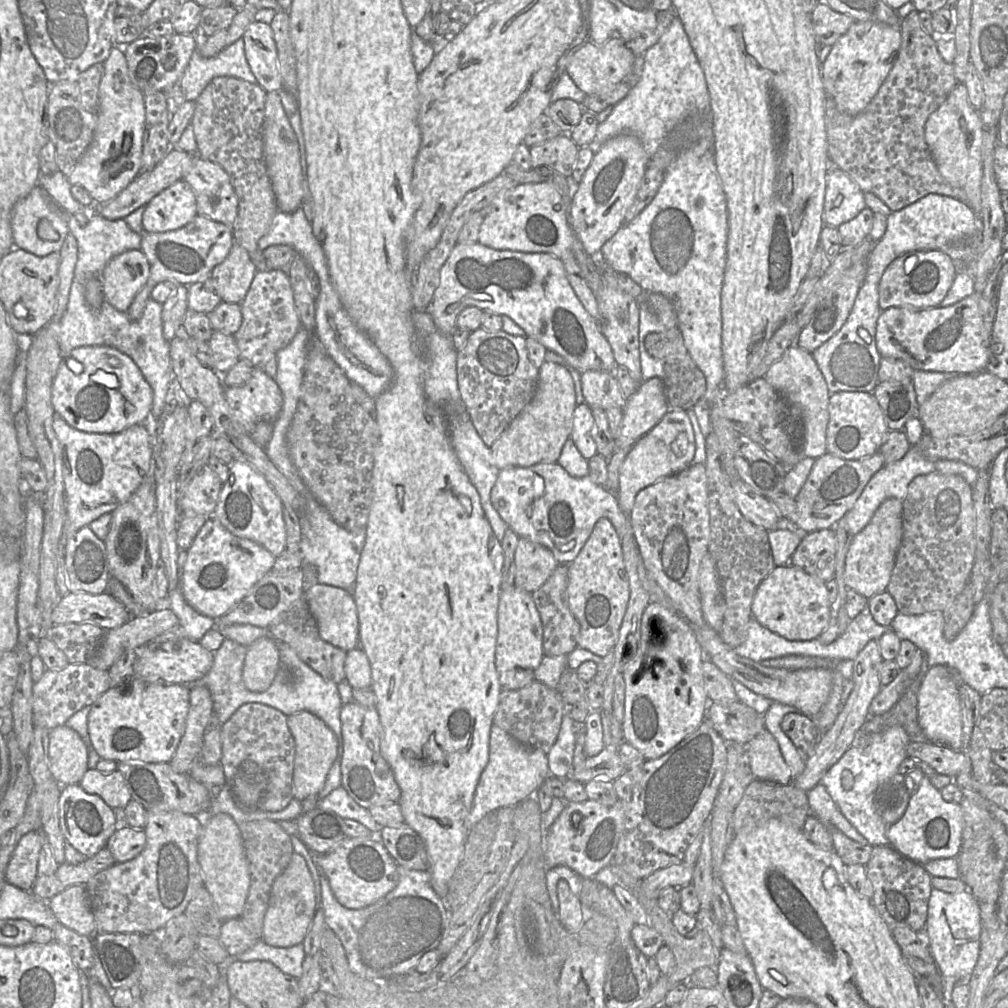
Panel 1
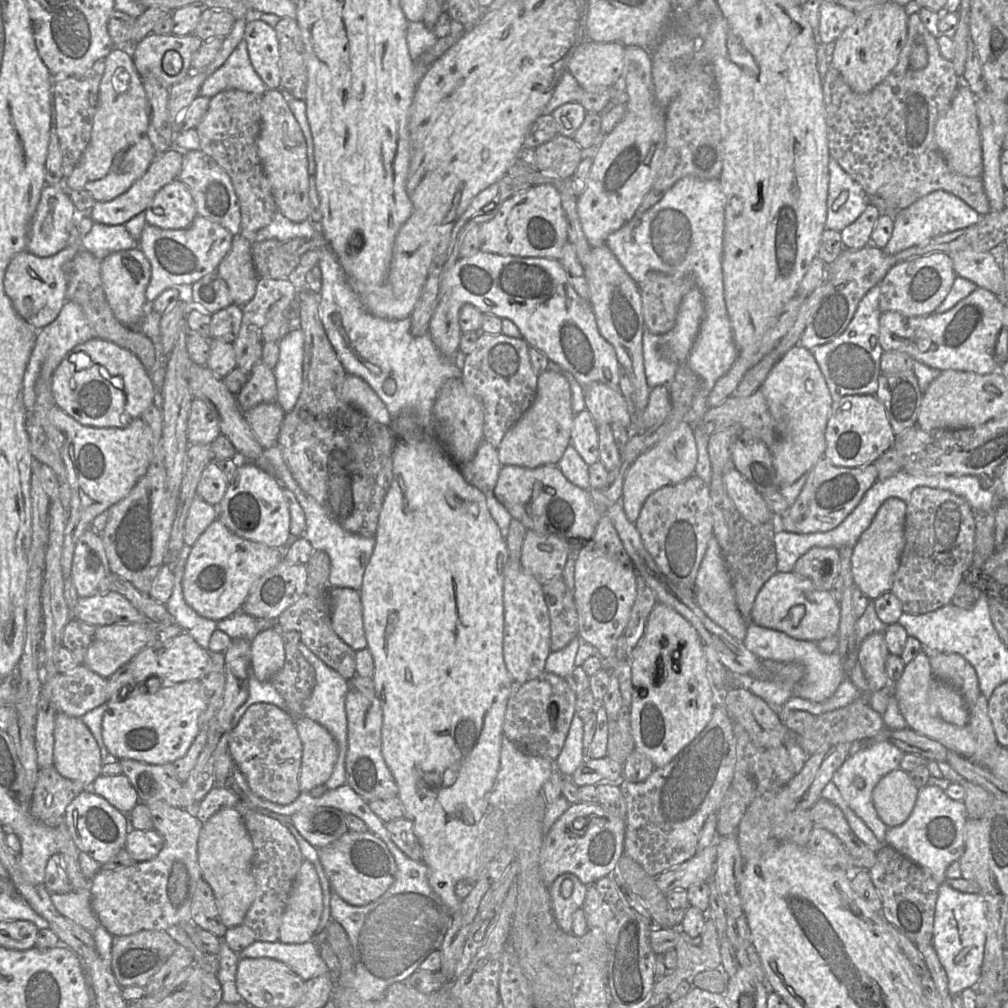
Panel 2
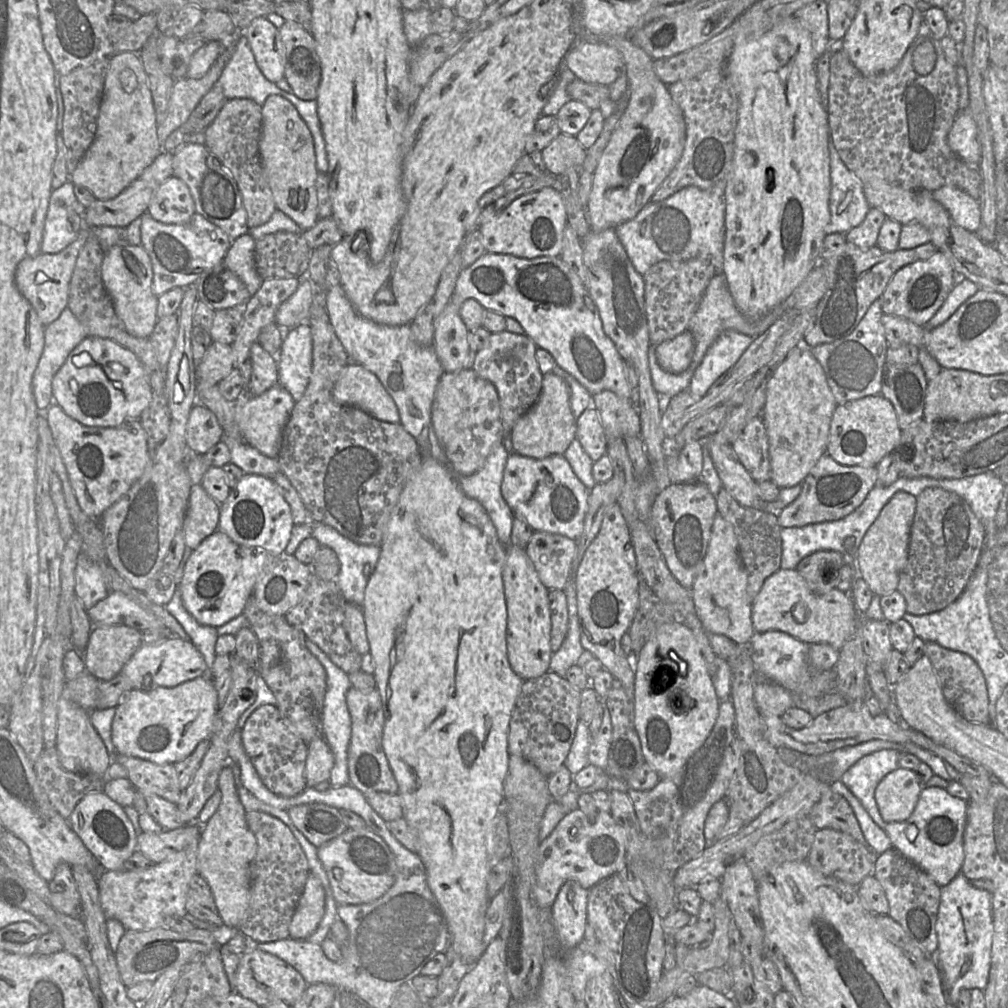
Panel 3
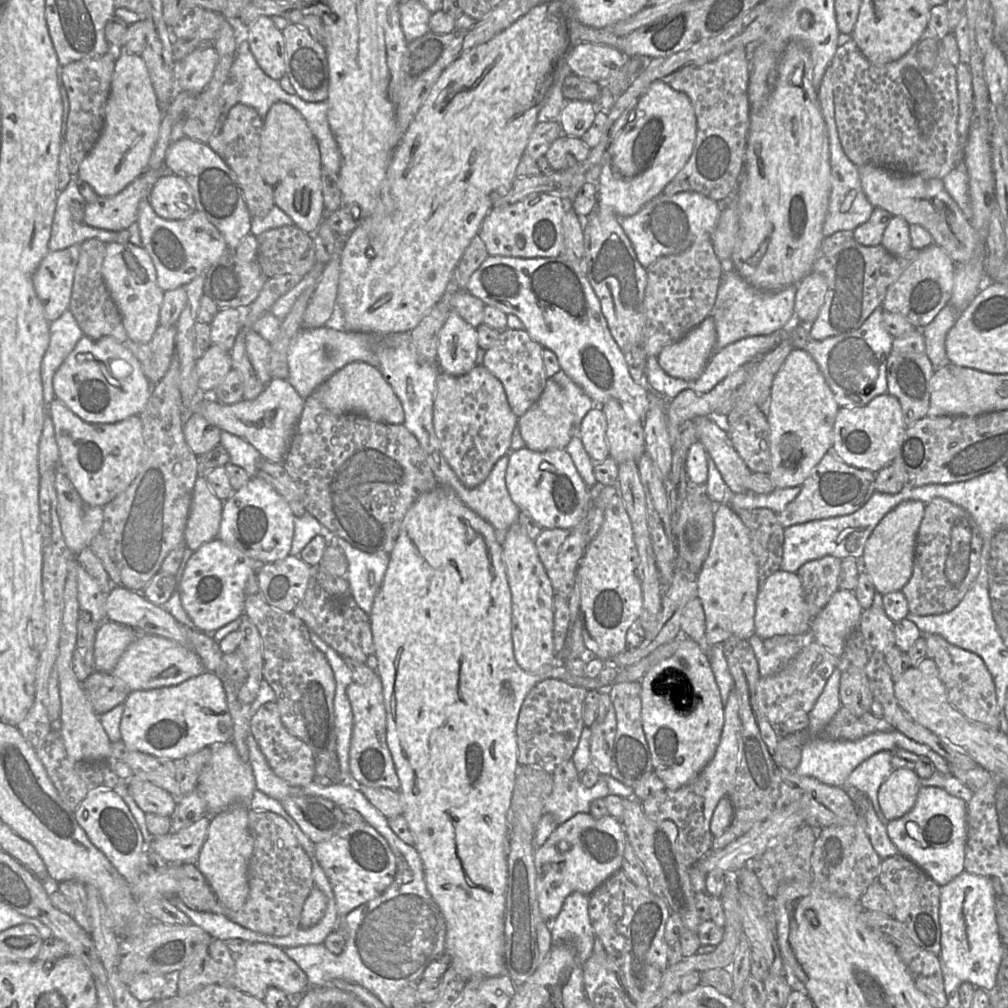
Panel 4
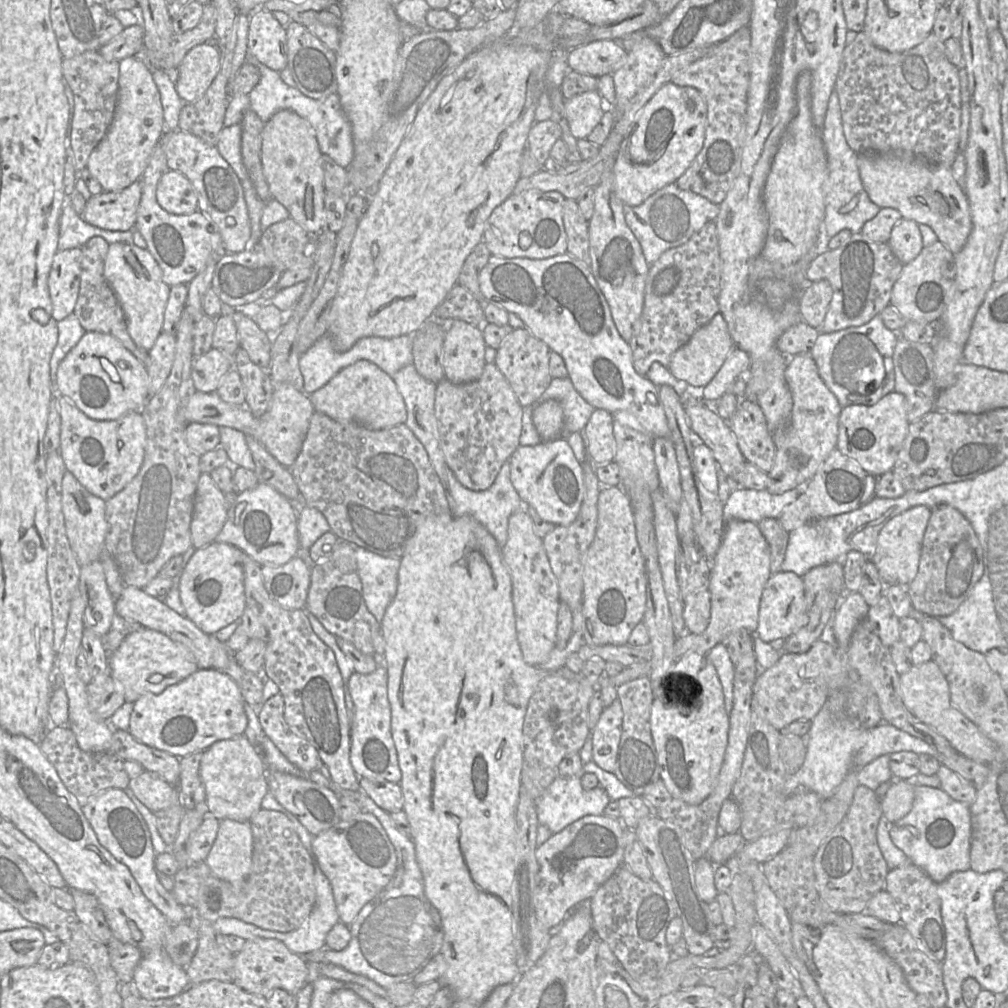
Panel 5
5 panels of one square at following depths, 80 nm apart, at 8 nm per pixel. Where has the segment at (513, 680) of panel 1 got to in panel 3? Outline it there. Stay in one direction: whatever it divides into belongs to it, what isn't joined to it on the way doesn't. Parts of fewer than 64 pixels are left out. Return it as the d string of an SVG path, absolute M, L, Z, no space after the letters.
M507 545L503 568L503 584L507 606L507 657L512 670L524 681L549 672L553 651L550 647L551 619L548 592L528 557L525 548Z

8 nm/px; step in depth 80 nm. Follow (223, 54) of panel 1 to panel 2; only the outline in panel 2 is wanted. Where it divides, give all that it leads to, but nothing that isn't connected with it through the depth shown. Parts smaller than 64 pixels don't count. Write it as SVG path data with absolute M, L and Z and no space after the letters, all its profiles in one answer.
M242 39L224 64L204 81L199 96L213 97L224 90L242 90L264 95L268 87L255 71Z

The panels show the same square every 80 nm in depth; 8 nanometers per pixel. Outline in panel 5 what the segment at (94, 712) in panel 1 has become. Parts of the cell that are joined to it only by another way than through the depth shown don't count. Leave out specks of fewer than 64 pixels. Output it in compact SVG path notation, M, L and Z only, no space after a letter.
M198 669L160 694L145 694L133 703L128 731L139 742L186 756L219 740L244 734L248 725L245 700L237 683L217 669Z

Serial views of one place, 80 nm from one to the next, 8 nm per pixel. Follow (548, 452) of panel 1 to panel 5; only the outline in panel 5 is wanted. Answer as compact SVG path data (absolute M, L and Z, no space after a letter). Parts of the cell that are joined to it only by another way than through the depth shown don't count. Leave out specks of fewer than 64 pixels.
M549 399L538 403L532 411L533 424L542 441L561 437L564 426L564 412L556 400Z

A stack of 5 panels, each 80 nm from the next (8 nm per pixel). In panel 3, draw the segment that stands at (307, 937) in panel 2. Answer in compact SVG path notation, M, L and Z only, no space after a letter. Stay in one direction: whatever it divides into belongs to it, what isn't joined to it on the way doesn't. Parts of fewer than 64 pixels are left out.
M310 872L289 926L289 938L306 940L316 931L325 913L325 891L320 879Z

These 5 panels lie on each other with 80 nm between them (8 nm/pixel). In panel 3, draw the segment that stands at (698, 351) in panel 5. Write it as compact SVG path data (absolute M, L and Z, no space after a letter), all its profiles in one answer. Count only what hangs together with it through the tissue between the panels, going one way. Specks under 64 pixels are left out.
M685 331L657 345L656 358L658 364L665 371L672 374L679 374L690 366L694 349L694 337L691 332Z

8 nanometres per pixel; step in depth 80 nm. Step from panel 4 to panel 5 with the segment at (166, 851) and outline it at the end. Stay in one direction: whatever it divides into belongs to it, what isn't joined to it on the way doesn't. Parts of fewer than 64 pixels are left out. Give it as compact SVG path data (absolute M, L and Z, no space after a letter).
M206 812L202 823L186 843L186 851L192 861L199 863L206 859L217 836L218 827L219 820L211 812Z

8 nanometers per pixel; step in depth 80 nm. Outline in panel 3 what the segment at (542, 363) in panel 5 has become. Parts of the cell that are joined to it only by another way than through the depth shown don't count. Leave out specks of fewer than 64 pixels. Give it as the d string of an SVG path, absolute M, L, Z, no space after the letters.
M509 331L492 333L486 345L476 352L472 369L482 378L490 381L496 388L500 409L503 439L511 435L516 422L537 401L543 381L536 359L537 345L526 335Z

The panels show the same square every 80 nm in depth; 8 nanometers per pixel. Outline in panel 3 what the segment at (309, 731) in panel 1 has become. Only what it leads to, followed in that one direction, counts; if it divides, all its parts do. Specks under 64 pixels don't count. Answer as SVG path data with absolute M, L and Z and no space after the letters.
M317 738L308 743L305 765L307 787L329 780L334 766L334 754L324 738Z

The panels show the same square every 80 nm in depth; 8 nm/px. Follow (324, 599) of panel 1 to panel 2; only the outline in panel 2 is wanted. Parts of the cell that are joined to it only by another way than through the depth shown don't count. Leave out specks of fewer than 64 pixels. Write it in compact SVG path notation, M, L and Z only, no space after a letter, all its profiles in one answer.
M331 587L326 589L326 595L335 633L354 651L366 649L359 592L350 588Z

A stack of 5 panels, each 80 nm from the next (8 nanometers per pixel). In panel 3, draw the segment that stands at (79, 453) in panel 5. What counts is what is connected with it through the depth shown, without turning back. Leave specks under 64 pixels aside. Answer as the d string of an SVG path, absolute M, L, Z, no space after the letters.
M56 403L43 414L67 469L81 510L99 519L141 477L148 464L147 434L140 419L118 427L85 426L68 416Z

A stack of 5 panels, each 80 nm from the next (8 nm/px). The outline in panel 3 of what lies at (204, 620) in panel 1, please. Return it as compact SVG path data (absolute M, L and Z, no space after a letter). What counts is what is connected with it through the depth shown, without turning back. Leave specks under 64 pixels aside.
M179 582L172 599L164 605L166 610L173 615L183 626L191 642L203 655L208 668L211 668L215 657L215 644L218 638L217 627L200 624L183 606Z

